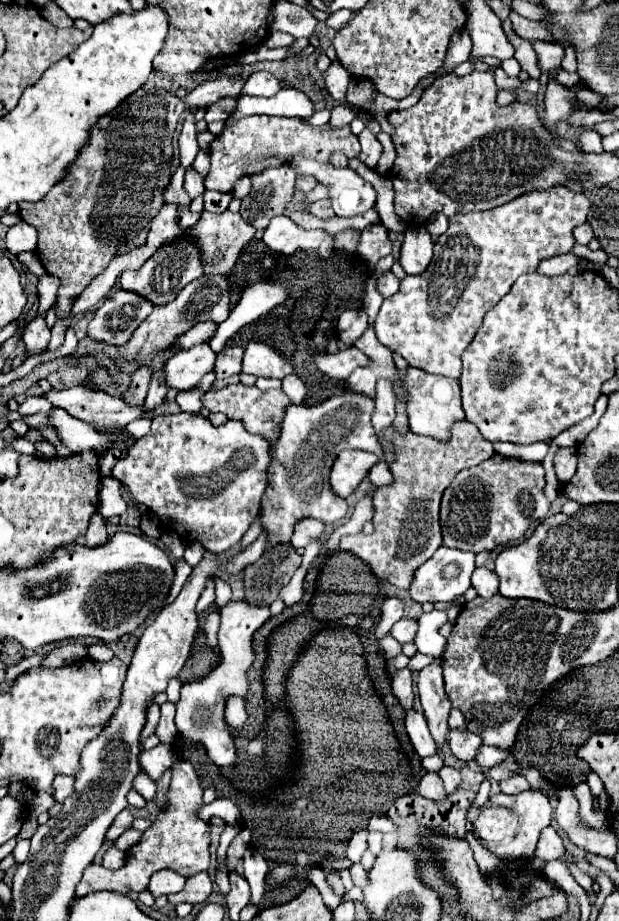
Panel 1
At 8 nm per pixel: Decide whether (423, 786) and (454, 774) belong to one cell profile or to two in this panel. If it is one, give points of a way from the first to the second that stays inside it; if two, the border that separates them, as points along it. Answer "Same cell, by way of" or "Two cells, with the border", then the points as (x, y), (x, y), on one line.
Two cells, with the border (439, 772), (440, 777), (444, 782), (446, 793), (448, 794)

